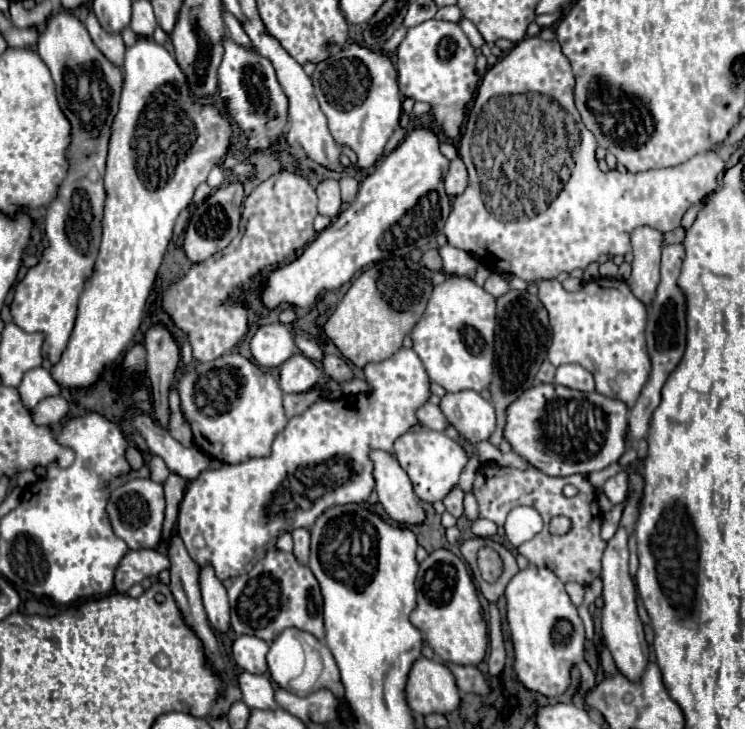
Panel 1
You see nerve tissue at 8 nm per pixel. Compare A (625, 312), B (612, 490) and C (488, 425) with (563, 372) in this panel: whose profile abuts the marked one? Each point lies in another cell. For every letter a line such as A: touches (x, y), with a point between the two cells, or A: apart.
A: touches (583, 368)
B: apart
C: apart

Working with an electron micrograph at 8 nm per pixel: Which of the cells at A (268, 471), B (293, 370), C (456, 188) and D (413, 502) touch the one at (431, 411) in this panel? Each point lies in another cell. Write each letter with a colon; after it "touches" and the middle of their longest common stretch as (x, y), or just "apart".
A: touches (417, 411)
B: apart
C: apart
D: apart

